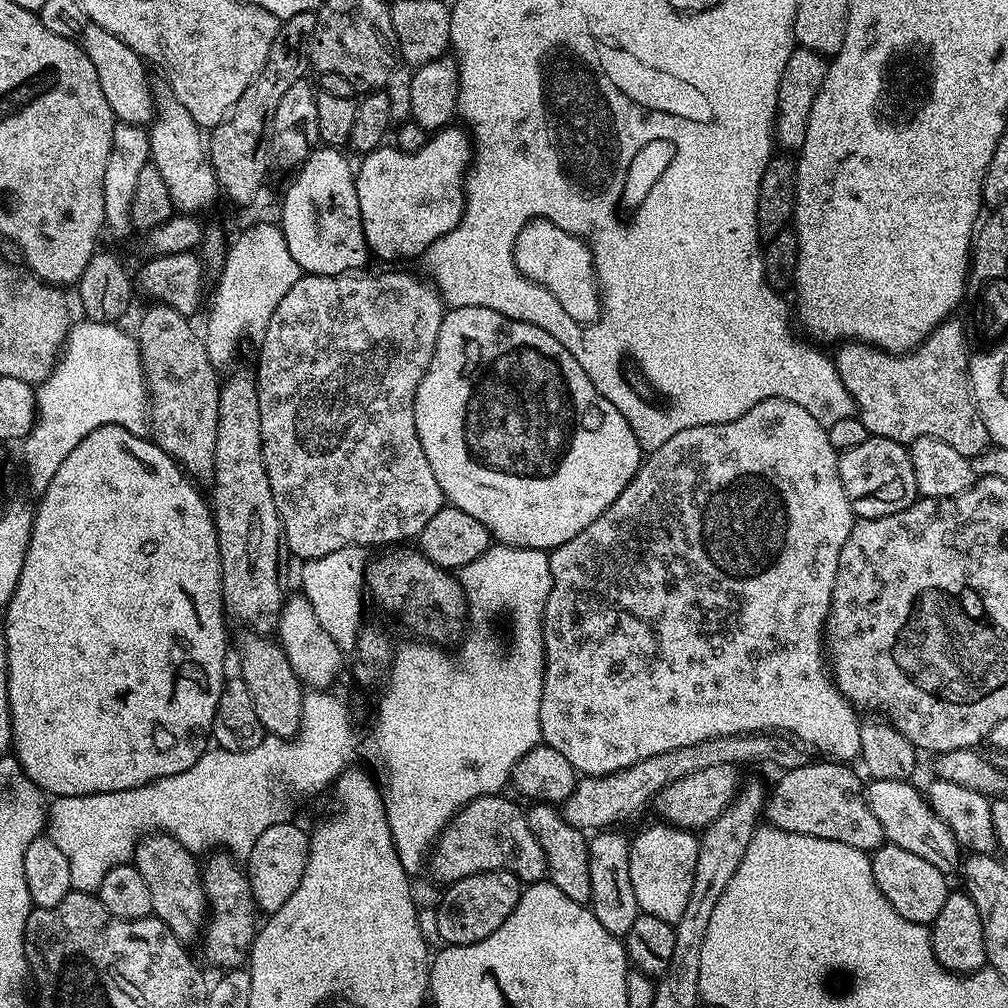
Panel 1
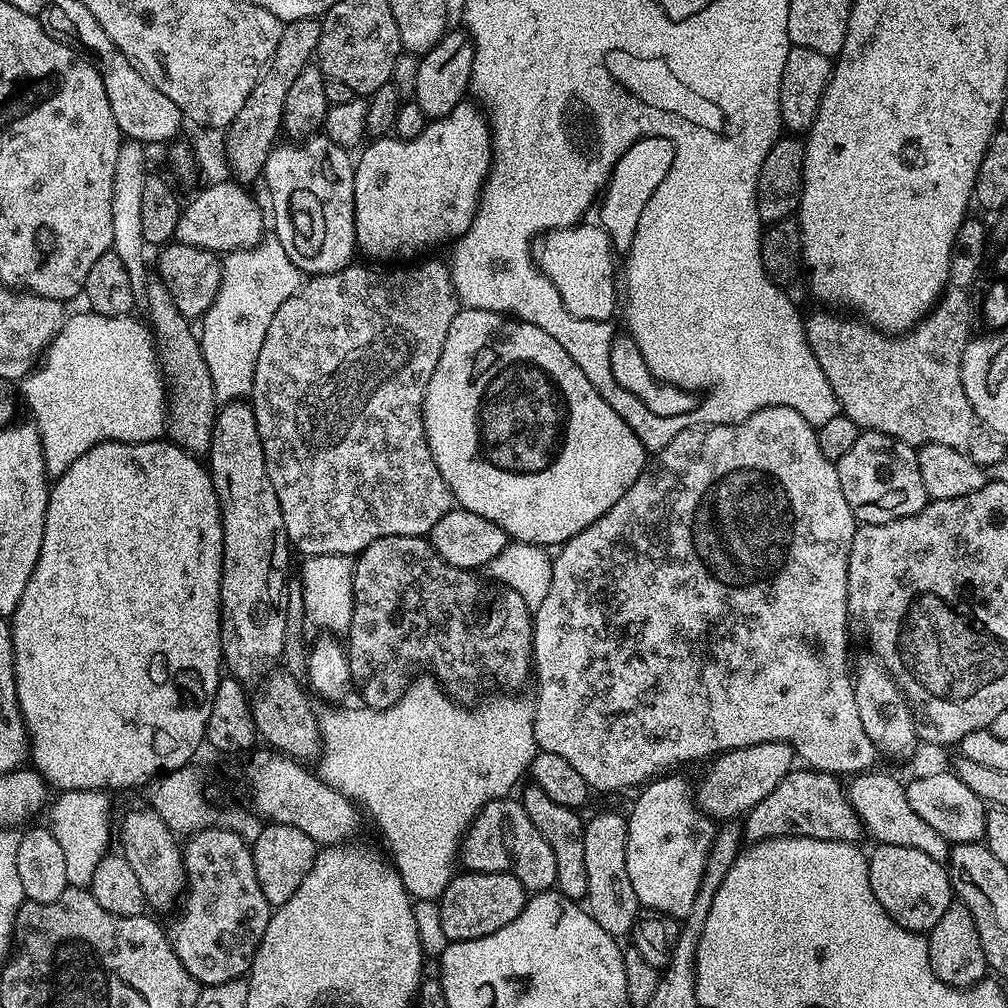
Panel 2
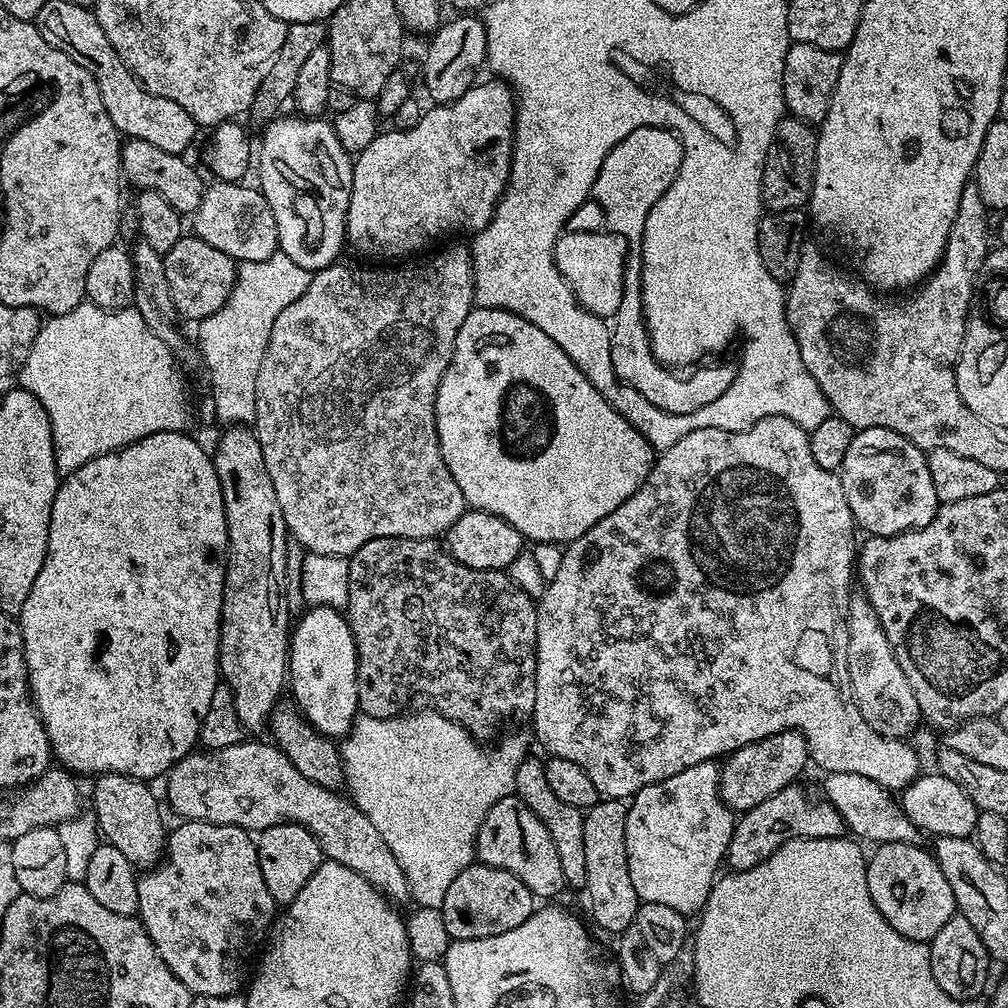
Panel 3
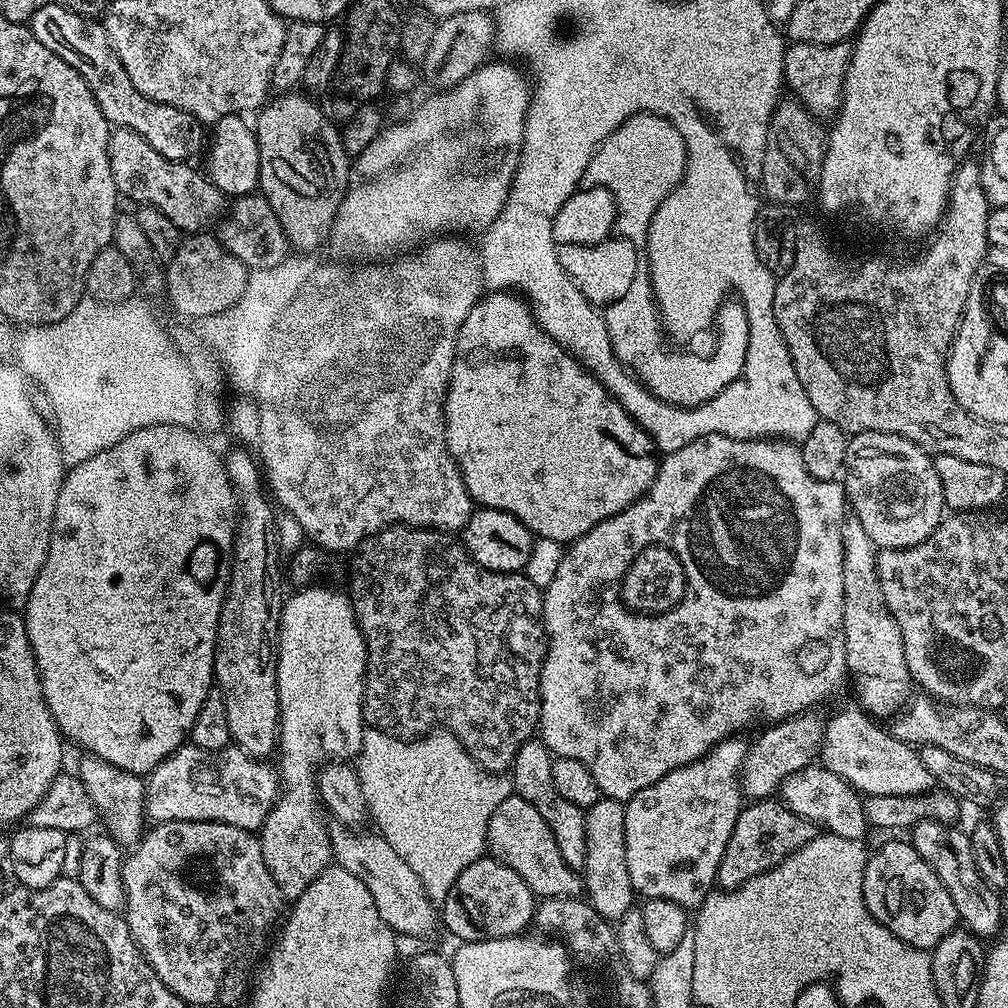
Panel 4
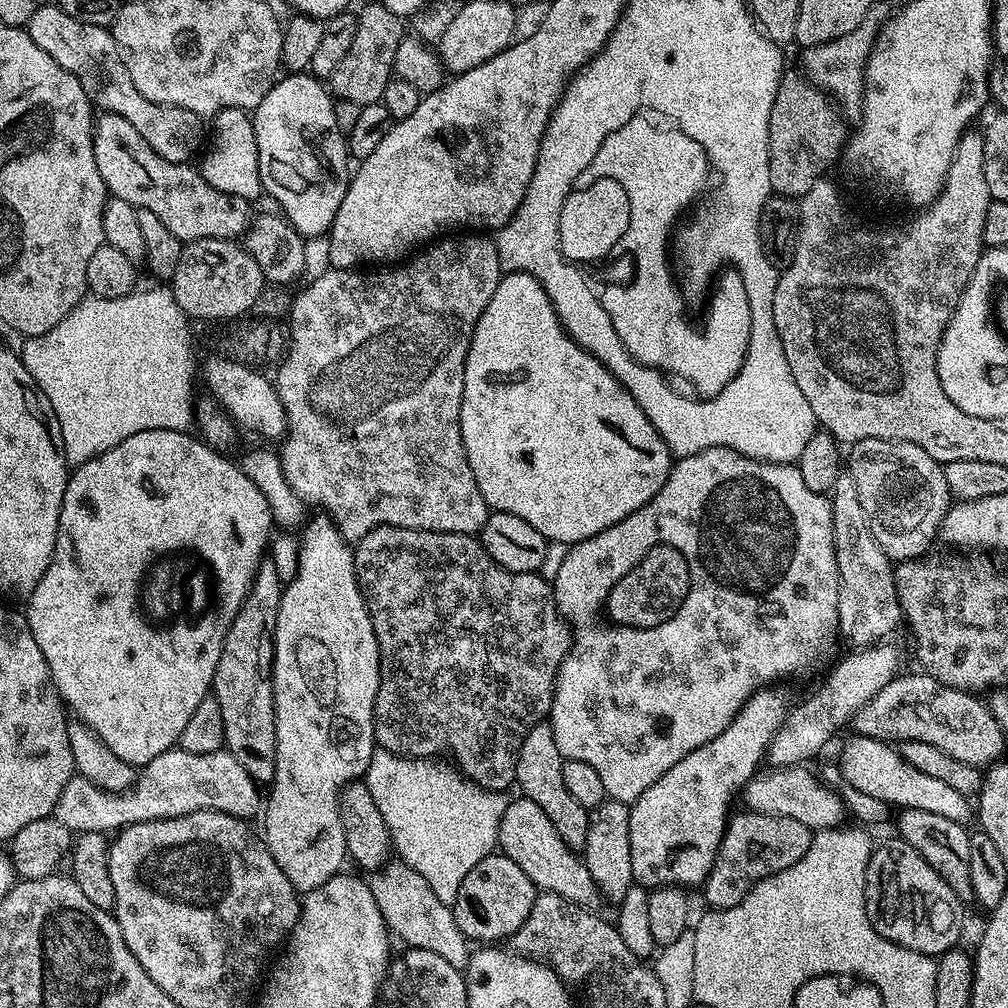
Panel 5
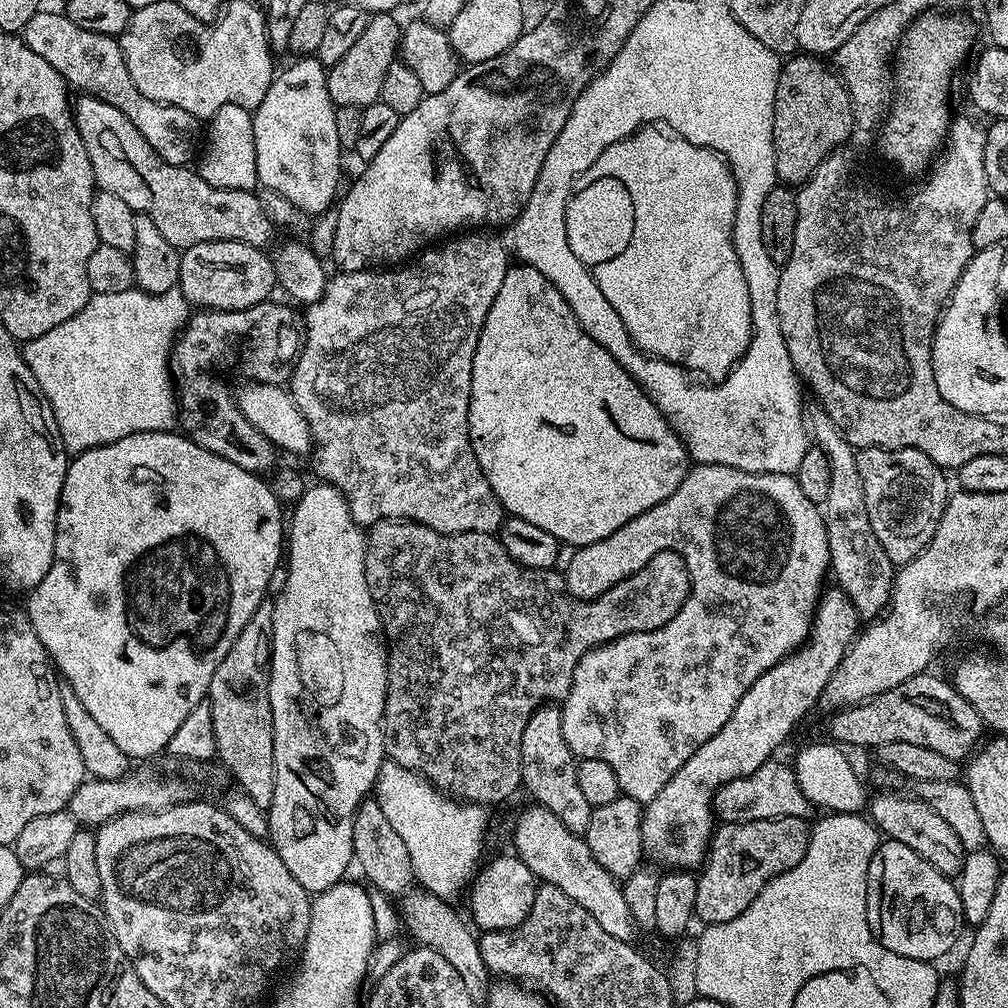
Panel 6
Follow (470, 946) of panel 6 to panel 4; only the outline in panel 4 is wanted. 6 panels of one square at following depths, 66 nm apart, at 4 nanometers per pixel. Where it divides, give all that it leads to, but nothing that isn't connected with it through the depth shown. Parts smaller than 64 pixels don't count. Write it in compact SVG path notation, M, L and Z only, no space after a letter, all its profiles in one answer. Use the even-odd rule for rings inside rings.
M339 822L333 823L330 831L333 861L350 874L354 874L354 878L358 878L358 882L362 882L362 886L366 886L366 890L370 890L370 898L374 898L374 906L378 906L378 914L382 914L382 922L386 922L386 926L390 926L393 932L401 937L424 936L427 932L434 931L436 924L438 928L437 905L426 894L418 874L414 874L414 870L410 870L410 866L406 866L406 858L400 857L398 850L394 850L394 846L390 846L390 842L386 842L384 837L379 834L373 834L371 831L368 833L368 830L346 828Z

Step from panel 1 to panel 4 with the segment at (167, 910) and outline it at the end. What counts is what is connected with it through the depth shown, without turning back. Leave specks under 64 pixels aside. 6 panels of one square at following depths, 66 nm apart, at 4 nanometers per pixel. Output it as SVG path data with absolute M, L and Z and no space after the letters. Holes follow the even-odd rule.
M91 754L81 755L78 775L86 794L96 806L103 831L121 846L137 844L146 831L146 780L130 770L122 770L110 762Z

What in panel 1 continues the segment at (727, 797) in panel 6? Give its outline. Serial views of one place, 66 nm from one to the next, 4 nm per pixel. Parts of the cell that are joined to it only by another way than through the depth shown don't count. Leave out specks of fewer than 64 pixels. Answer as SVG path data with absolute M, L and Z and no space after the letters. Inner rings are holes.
M872 780L869 785L866 788L866 799L870 810L874 810L874 818L882 822L887 843L902 846L902 850L910 850L910 854L918 854L918 858L926 858L930 866L938 866L938 870L945 874L951 873L951 868L961 867L962 847L950 826L928 804L921 789L919 792L915 788L915 783L907 780Z

